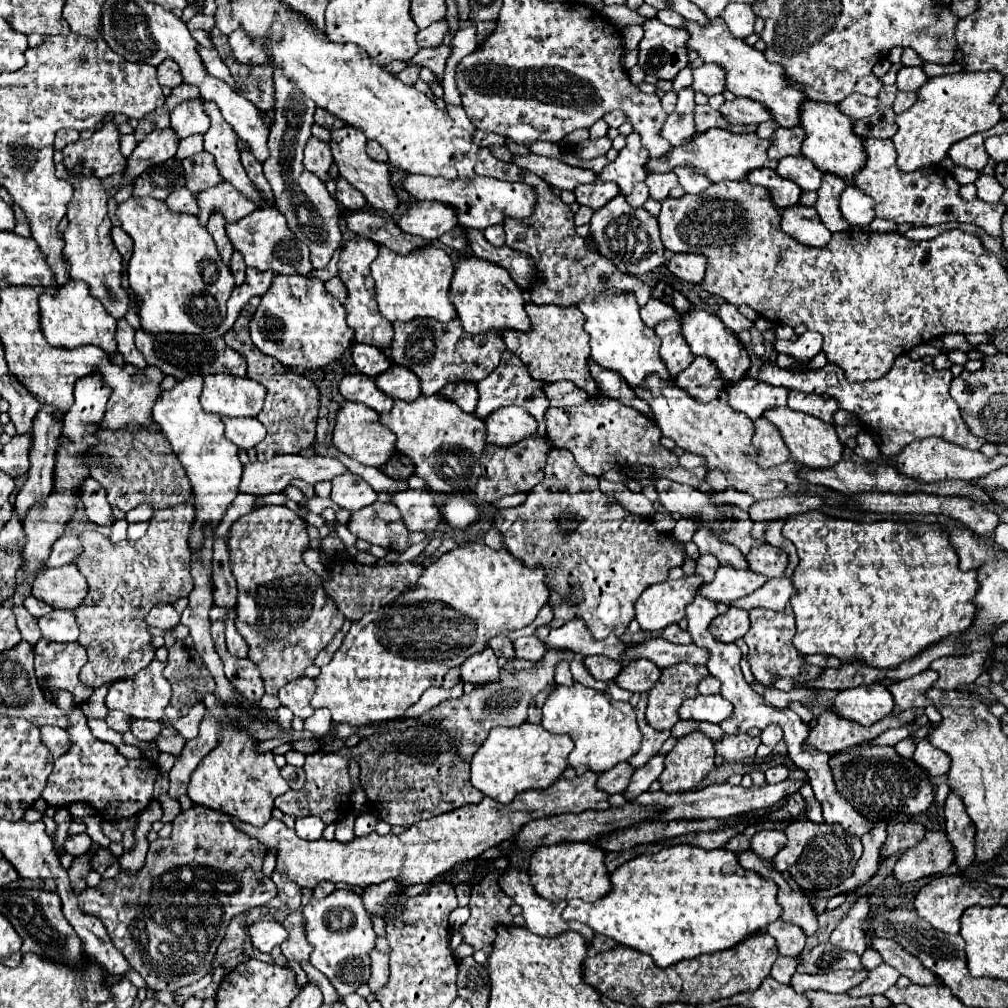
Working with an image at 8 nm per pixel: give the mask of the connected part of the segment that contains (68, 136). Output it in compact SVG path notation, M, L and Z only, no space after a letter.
M63 129L63 131L59 131L57 137L55 137L55 149L61 151L65 145L69 145L69 143L73 143L73 141L77 141L77 139L79 139L79 133L77 133L77 131L73 131L73 129Z

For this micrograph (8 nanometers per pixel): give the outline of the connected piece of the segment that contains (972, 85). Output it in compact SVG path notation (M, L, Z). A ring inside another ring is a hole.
M991 71L991 73L951 73L951 75L943 75L943 77L931 77L929 83L925 83L925 87L917 93L915 105L911 109L907 109L905 113L899 113L895 119L899 125L899 131L893 137L893 145L897 149L897 167L903 173L909 173L909 171L917 171L921 167L939 165L945 159L945 155L953 143L995 127L1001 121L999 105L993 103L993 97L995 97L999 85L1001 85L1001 77L995 71Z

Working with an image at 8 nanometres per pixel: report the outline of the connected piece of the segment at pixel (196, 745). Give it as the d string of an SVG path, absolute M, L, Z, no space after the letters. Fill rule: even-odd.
M205 713L199 727L199 735L185 743L185 749L177 757L173 769L169 771L171 779L169 797L177 799L181 795L187 795L187 781L195 771L195 767L199 765L199 761L215 747L217 735L219 735L219 725L215 725L215 717L211 717L211 713Z

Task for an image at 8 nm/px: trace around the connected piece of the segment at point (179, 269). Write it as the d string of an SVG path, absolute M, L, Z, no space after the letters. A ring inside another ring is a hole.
M131 197L129 201L125 201L125 203L119 205L117 217L119 217L119 221L121 221L121 229L123 229L123 231L133 239L133 243L135 243L133 255L131 255L131 259L129 259L127 275L129 275L129 287L131 287L131 291L133 291L131 301L133 301L133 305L137 307L137 315L139 315L139 321L141 321L143 331L157 335L157 333L201 333L201 331L203 331L203 333L209 333L209 331L217 329L217 327L221 325L221 321L225 319L225 303L227 303L227 299L229 299L229 295L231 295L231 291L233 291L233 287L235 287L235 281L233 281L233 277L231 277L231 271L223 265L223 261L221 261L221 257L219 257L219 253L217 253L217 249L215 249L215 243L211 241L211 235L207 233L205 227L199 227L197 217L195 217L195 215L185 215L185 213L181 213L181 215L171 213L171 211L167 209L165 201L155 201L155 199L151 199L151 197L145 197L145 199L135 199L135 197Z

